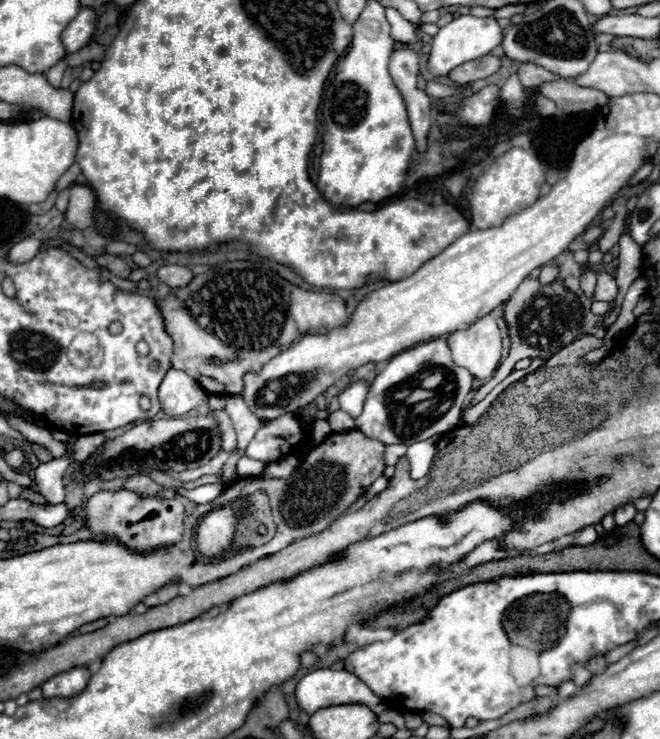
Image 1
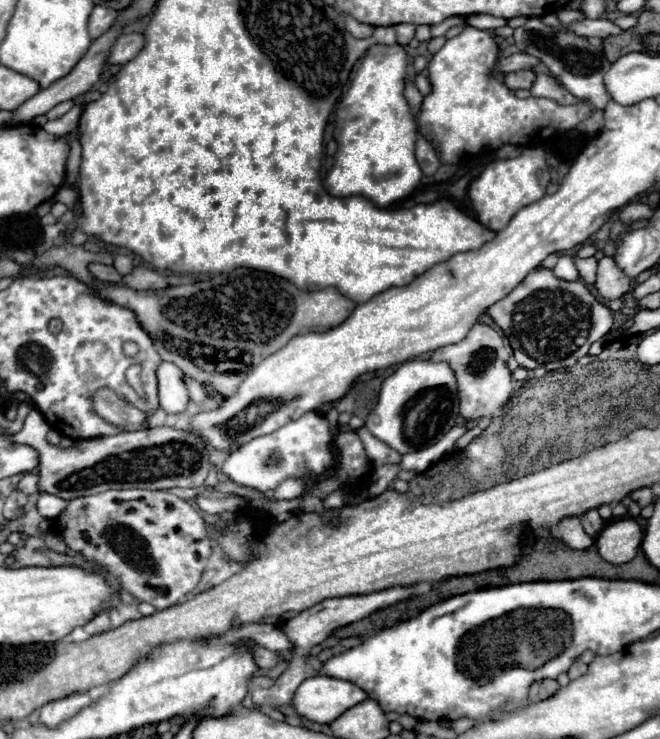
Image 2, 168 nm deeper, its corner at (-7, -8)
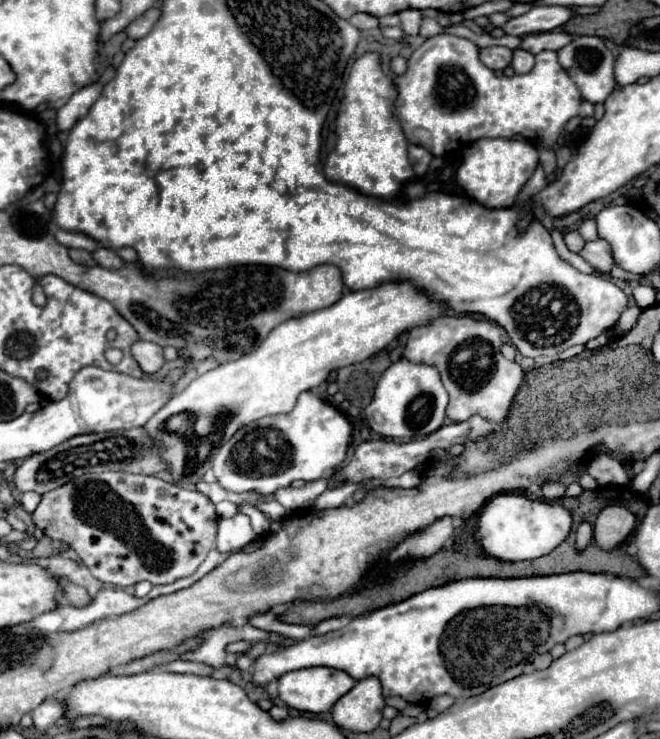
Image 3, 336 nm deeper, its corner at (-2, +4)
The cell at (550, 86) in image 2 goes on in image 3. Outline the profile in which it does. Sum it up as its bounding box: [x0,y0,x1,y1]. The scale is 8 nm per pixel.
[511,50,535,74]

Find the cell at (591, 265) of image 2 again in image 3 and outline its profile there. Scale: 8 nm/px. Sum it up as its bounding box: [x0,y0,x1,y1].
[565,232,585,254]

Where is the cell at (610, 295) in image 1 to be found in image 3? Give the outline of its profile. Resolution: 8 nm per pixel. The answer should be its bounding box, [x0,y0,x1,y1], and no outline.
[579,238,615,274]

